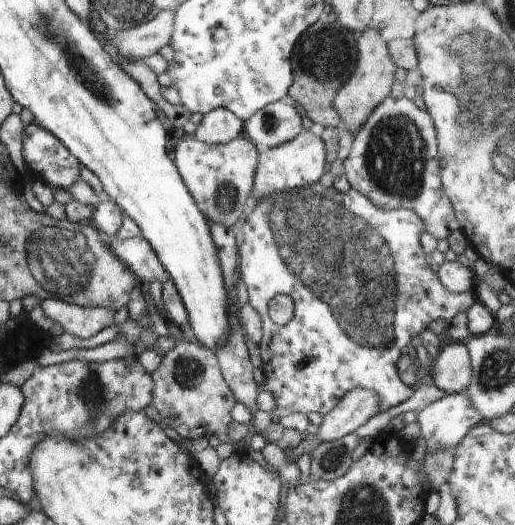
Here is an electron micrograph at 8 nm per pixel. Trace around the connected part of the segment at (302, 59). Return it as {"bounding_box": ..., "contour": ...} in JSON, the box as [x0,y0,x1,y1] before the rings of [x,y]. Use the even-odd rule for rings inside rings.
{"bounding_box":[288,17,358,129],"contour":[[[325,17],[317,21],[308,31],[304,32],[292,50],[291,68],[292,85],[288,99],[298,102],[306,117],[317,125],[317,129],[324,127],[340,128],[340,116],[332,106],[332,100],[341,85],[348,82],[355,72],[358,61],[358,36],[350,30],[337,24],[335,20],[329,21]]]}

